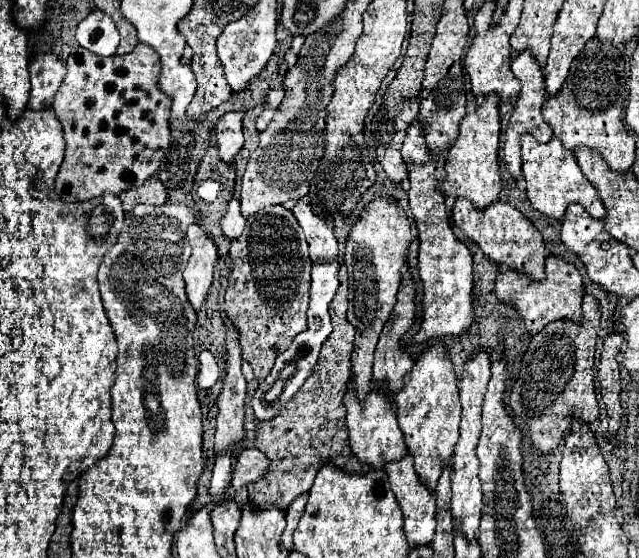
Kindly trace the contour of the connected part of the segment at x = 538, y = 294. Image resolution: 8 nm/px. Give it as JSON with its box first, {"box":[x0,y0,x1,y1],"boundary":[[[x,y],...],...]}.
{"box":[495,255,585,333],"boundary":[[[555,255],[547,257],[547,275],[543,281],[535,281],[513,269],[501,271],[497,275],[495,293],[501,301],[515,305],[515,309],[521,313],[531,333],[539,333],[551,321],[565,319],[565,317],[573,319],[575,323],[581,323],[581,299],[585,295],[583,281],[581,281],[577,267],[561,257],[555,257]]]}

